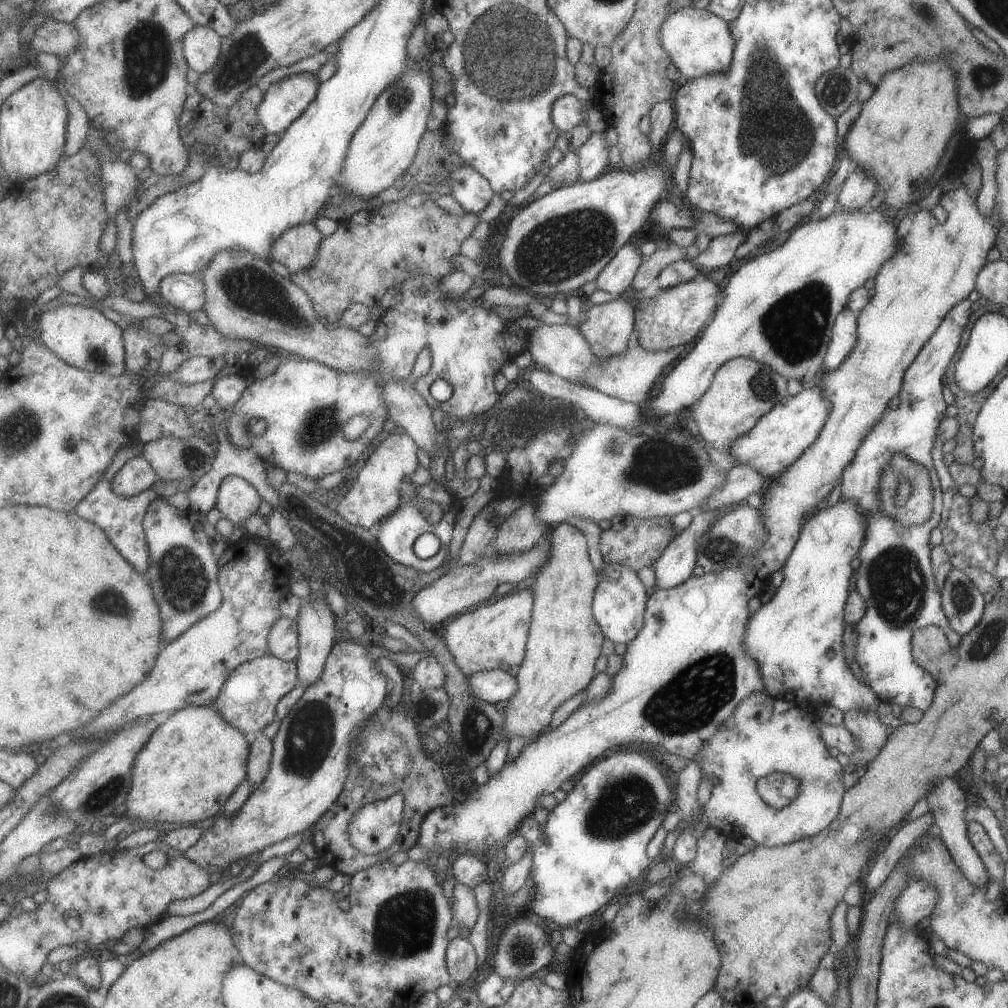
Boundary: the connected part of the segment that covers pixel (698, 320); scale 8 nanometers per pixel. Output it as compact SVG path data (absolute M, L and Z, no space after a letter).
M704 274L676 287L662 290L647 303L642 314L642 307L637 304L635 330L638 330L641 345L646 351L668 351L678 345L690 342L709 326L716 308L723 302L724 294Z

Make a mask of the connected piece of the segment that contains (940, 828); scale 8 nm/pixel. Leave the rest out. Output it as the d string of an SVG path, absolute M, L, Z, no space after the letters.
M945 777L937 781L933 790L928 794L928 805L935 819L936 835L943 841L956 867L965 875L965 878L972 885L984 885L988 888L991 878L988 878L986 866L968 839L968 821L965 820L968 798L966 798L966 794L964 793L964 790L960 787L958 778Z

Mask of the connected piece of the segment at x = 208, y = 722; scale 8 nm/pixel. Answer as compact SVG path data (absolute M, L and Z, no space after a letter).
M190 706L171 716L154 734L136 762L134 785L127 803L130 819L188 826L218 816L230 798L249 780L253 744L239 727L231 724L215 706Z

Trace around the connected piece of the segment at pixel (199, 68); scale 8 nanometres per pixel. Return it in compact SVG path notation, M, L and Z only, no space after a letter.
M199 25L185 37L190 67L199 75L211 72L223 56L225 39L213 27Z

